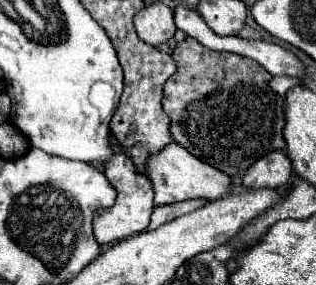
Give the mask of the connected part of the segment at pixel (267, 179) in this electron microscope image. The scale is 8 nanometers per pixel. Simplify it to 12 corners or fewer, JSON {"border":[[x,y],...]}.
{"border":[[285,151],[269,153],[243,175],[247,189],[277,189],[291,181]]}

